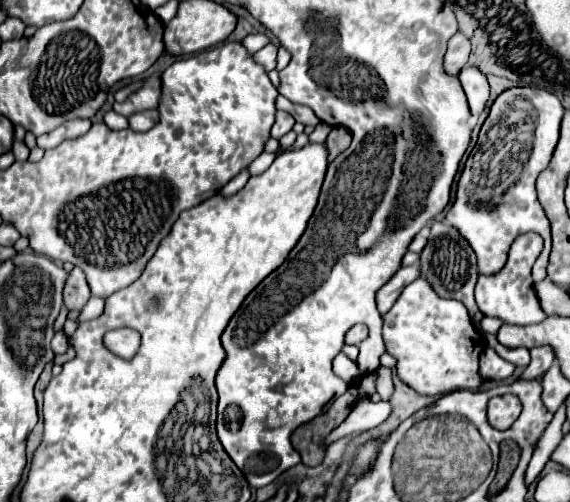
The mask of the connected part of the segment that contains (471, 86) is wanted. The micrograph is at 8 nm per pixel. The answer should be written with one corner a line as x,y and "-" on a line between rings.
466,66
460,72
460,82
462,82
462,88
468,96
472,114
482,114
486,108
486,102
490,100
490,84
488,84
486,76
478,68

